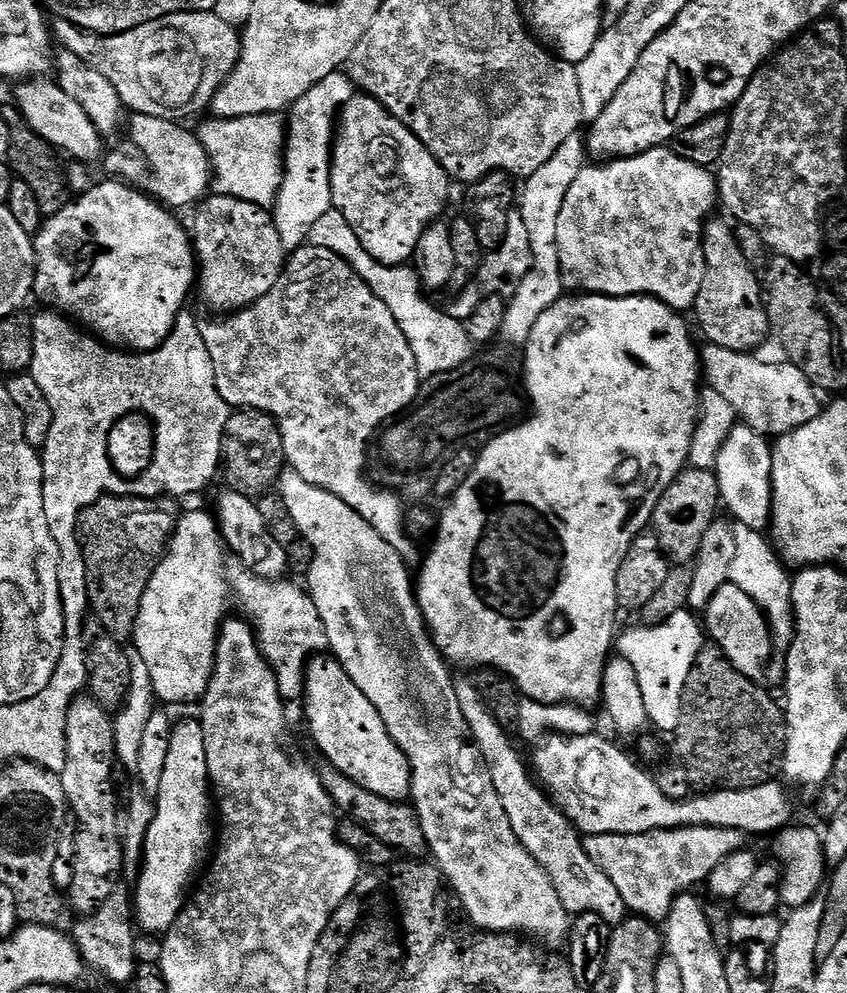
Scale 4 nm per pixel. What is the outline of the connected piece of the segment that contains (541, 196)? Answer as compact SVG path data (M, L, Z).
M577 134L566 138L562 146L533 176L523 181L524 197L519 197L518 211L526 222L526 230L530 230L530 246L532 247L532 259L534 261L534 272L541 280L533 286L532 292L536 295L537 309L543 310L551 306L558 298L557 293L552 293L562 280L560 270L560 259L558 258L558 214L562 214L562 202L566 202L566 190L574 186L574 178L586 166L586 140L583 135Z

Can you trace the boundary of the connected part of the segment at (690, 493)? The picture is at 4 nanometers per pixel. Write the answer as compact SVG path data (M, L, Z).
M685 467L680 477L667 488L652 515L651 527L660 537L660 545L669 561L680 564L695 561L702 546L702 534L710 530L713 520L717 519L716 507L721 507L720 487L715 471L707 472L701 468Z

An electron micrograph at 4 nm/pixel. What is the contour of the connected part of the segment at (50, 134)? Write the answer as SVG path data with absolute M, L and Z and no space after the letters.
M32 78L17 84L20 85L16 88L14 103L30 127L46 142L50 142L53 148L61 153L69 152L73 161L92 166L92 163L103 154L105 141L94 122L90 122L86 110L82 110L82 106L78 106L78 102L70 98L70 94L62 91L59 83L52 81L51 84L48 78Z

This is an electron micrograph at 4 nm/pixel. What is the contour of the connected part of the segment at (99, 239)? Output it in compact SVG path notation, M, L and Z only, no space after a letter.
M108 180L105 184L93 183L87 192L77 195L75 199L65 204L62 211L54 216L47 217L40 231L35 233L34 236L34 243L36 245L36 286L34 296L35 299L38 298L44 303L41 305L47 306L52 310L59 310L61 313L75 318L81 325L89 324L89 326L84 325L89 329L97 328L97 330L92 330L98 333L101 341L107 342L109 345L119 346L124 350L152 352L172 333L172 327L176 325L178 314L185 311L187 304L184 303L187 302L192 288L194 292L194 285L198 280L198 261L196 259L194 241L189 229L185 225L183 228L171 216L173 213L163 203L157 202L151 195L145 194L143 191L141 192L135 192L134 189L127 188L126 185L119 184L116 180Z

